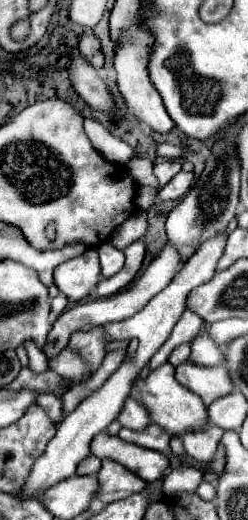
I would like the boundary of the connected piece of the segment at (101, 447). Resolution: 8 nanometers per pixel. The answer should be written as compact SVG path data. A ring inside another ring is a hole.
M99 433L99 437L95 437L91 443L91 453L99 459L113 459L121 463L147 483L163 479L165 471L171 467L169 455L127 443L117 435L109 437L107 433Z

